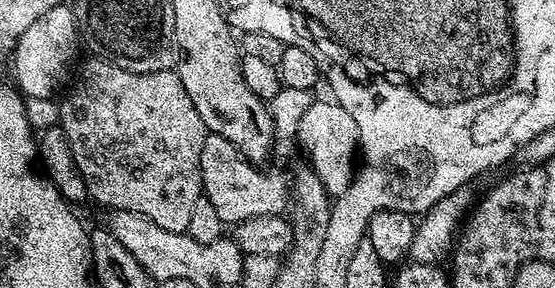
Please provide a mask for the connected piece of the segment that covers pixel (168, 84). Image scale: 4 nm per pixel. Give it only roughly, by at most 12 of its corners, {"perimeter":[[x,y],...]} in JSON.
{"perimeter":[[90,58],[58,108],[106,210],[186,231],[208,133],[177,71]]}

